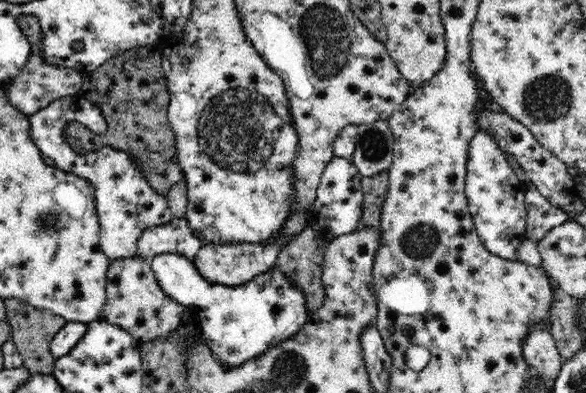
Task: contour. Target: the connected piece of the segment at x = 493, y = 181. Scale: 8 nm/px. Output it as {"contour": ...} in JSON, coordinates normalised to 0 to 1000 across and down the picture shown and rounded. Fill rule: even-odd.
{"contour":[[[816,333],[814,344],[800,356],[795,435],[794,499],[819,613],[840,649],[850,649],[867,664],[887,664],[881,639],[884,639],[887,618],[898,608],[898,547],[901,547],[898,524],[894,524],[898,471],[887,463],[887,455],[877,443],[874,422],[863,407],[862,389],[853,384],[853,377],[846,369],[846,356],[840,356],[834,341],[826,333]]]}

